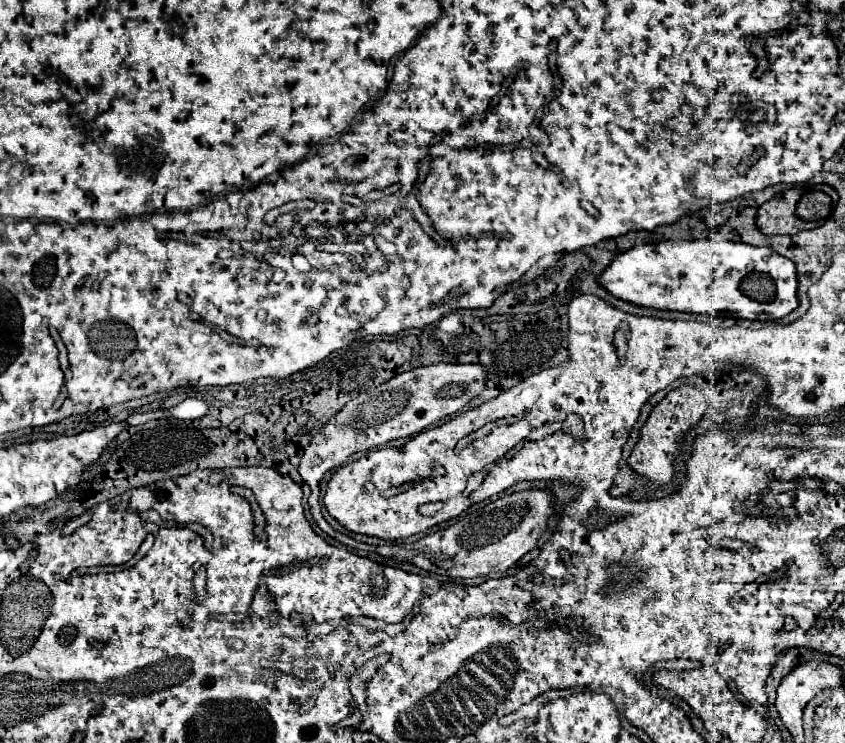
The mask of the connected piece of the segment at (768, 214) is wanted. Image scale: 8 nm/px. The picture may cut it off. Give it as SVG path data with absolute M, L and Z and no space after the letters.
M799 187L787 189L775 195L771 201L763 203L757 211L757 227L765 235L795 235L805 229L813 229L815 223L801 221L795 215L795 205L801 199Z

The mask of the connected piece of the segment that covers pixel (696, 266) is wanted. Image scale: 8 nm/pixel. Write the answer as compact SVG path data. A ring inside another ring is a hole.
M709 237L709 239L699 239L699 241L661 241L659 249L655 245L637 245L629 251L619 253L613 263L599 275L599 283L617 299L633 303L633 305L641 305L641 307L651 307L651 309L663 309L663 311L683 311L683 313L729 313L735 319L759 319L759 321L777 321L785 315L789 315L795 307L797 307L797 275L795 275L795 265L781 257L779 253L775 253L769 247L753 247L747 243L731 243L719 237Z

